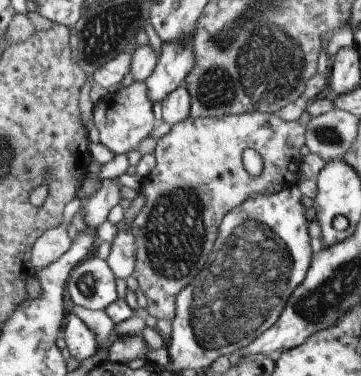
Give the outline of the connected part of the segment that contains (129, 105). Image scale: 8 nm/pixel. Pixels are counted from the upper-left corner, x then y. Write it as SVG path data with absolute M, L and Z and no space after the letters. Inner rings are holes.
M134 81L129 87L118 87L102 95L94 105L94 121L102 146L114 154L126 154L137 149L140 142L150 136L158 125L152 103L146 81Z

